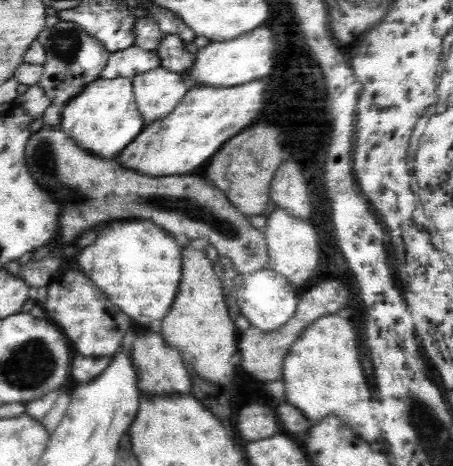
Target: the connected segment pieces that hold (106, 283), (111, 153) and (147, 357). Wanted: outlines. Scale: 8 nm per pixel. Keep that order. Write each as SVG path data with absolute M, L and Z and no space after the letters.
M120 222L120 228L110 228L104 236L96 237L93 244L85 246L77 256L80 270L105 295L138 324L154 324L161 322L167 315L179 290L182 272L182 252L174 236L153 222Z
M101 77L95 83L88 84L61 112L59 127L76 146L90 150L92 155L100 158L114 159L145 127L135 103L132 80L123 77L107 80Z
M144 332L144 334L138 334L135 336L131 348L131 361L134 364L138 388L141 395L148 394L154 396L154 394L186 394L190 392L192 384L190 384L190 376L186 372L186 364L180 356L180 351L168 346L162 338L161 332Z

